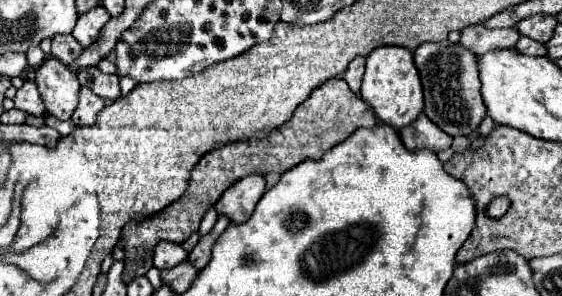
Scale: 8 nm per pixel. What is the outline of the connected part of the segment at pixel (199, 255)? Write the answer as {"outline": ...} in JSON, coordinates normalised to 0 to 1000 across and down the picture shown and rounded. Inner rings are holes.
{"outline":[[[391,733],[391,740],[384,747],[381,774],[377,774],[370,794],[356,801],[352,828],[335,855],[335,882],[338,882],[352,916],[356,916],[356,909],[374,882],[374,841],[377,841],[377,828],[384,821],[384,807],[399,787],[399,774],[402,774],[406,760],[409,760],[406,733]]]}

